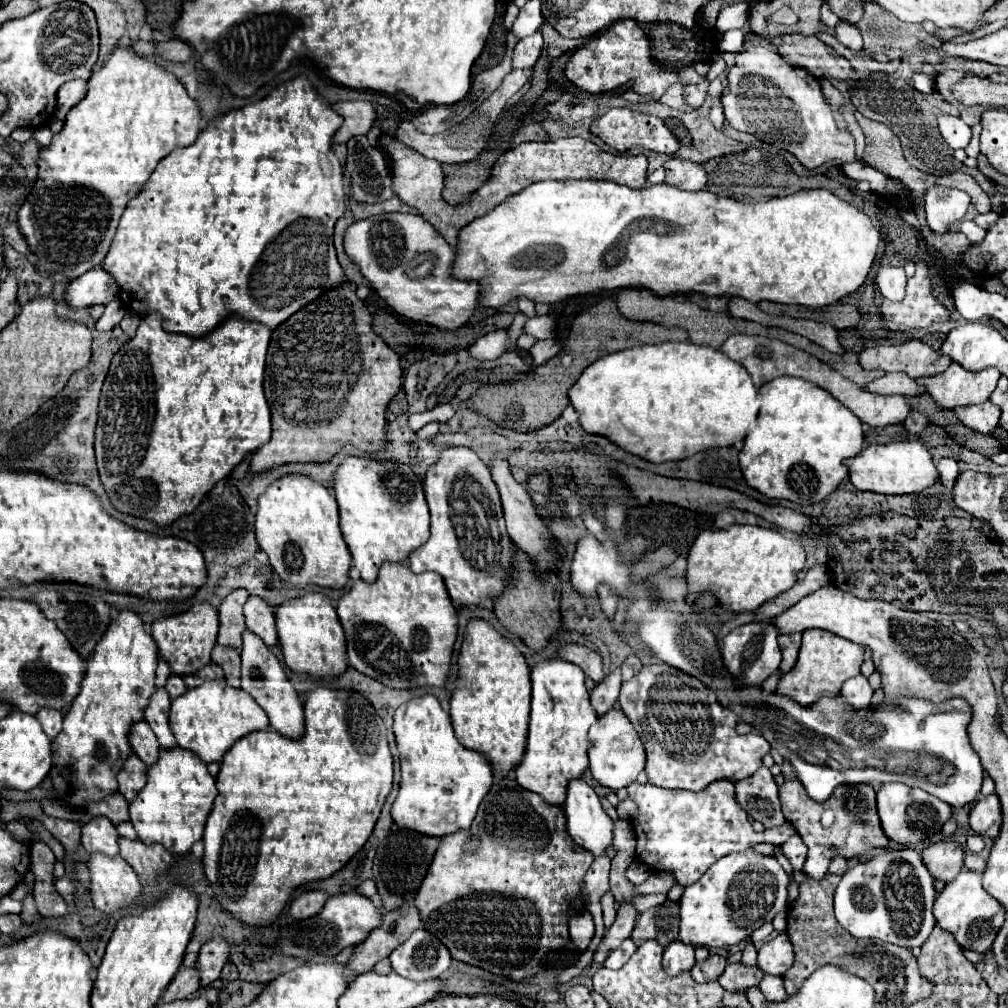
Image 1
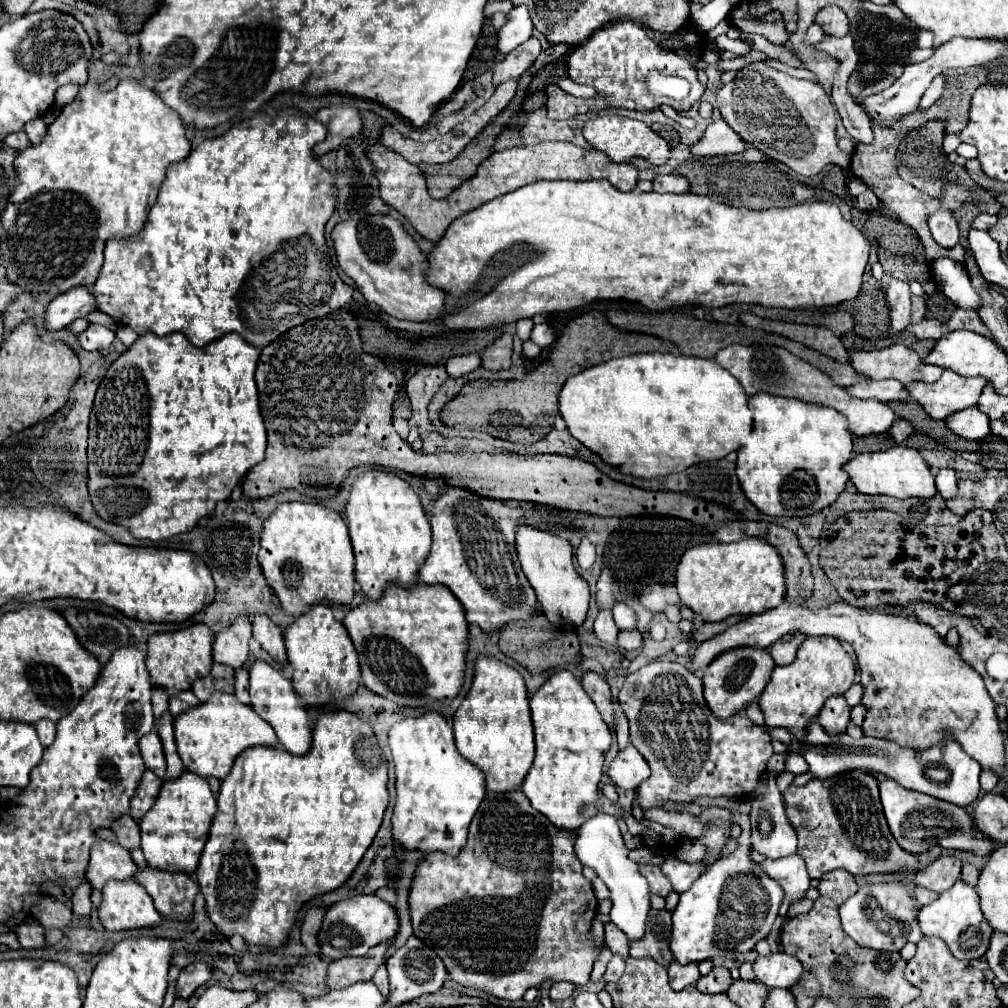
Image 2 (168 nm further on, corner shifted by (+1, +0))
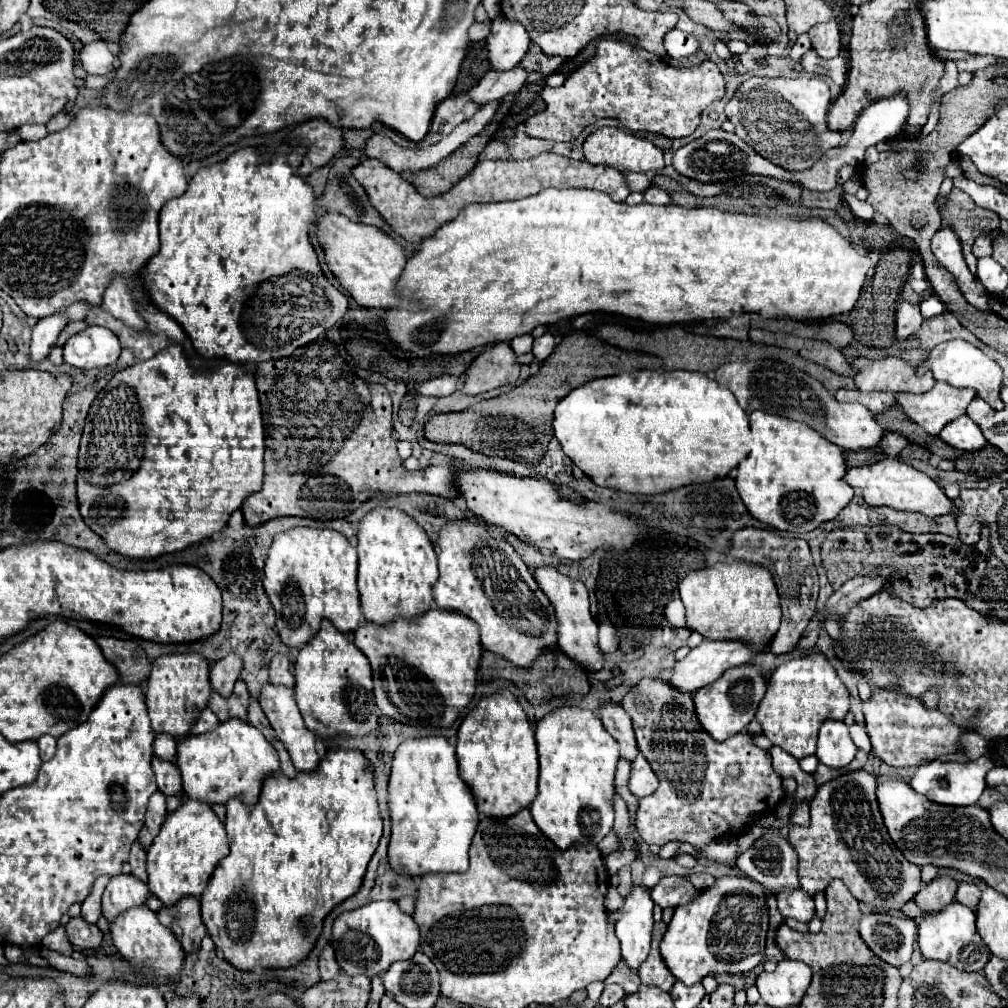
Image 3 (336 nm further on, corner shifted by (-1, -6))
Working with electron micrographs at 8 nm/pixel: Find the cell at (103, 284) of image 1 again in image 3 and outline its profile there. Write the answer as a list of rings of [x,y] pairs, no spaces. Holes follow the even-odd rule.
[[[56,312],[52,316],[38,320],[38,324],[34,326],[32,344],[30,344],[32,360],[40,362],[42,358],[46,358],[50,354],[50,350],[56,346],[56,338],[66,328],[66,324],[68,324],[68,318],[62,312]]]

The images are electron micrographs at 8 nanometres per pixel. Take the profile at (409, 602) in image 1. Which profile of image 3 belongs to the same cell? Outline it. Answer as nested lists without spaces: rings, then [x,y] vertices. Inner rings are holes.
[[[432,606],[420,618],[396,618],[388,624],[372,624],[364,622],[358,630],[354,630],[354,644],[364,652],[370,660],[374,674],[374,700],[382,714],[392,720],[412,724],[412,726],[452,726],[460,716],[460,710],[468,706],[474,688],[476,688],[476,670],[482,652],[478,624],[468,616],[456,610],[440,610]]]

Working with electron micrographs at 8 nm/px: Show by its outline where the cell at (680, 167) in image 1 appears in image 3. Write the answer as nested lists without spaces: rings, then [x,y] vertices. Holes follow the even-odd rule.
[[[650,186],[648,192],[644,192],[644,200],[648,204],[670,204],[670,194],[658,186]]]

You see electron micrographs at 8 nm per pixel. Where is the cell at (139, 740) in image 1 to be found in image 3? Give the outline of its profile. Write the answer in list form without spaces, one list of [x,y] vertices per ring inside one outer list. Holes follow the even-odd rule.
[[[152,756],[152,770],[156,774],[158,790],[162,790],[166,796],[168,794],[182,794],[182,780],[180,780],[180,772],[174,762]]]

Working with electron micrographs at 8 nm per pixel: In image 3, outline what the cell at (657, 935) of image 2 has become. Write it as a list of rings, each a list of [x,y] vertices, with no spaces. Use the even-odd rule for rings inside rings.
[[[656,922],[654,932],[652,932],[652,950],[650,950],[646,962],[642,962],[642,966],[638,968],[638,976],[644,984],[654,984],[654,986],[670,992],[676,978],[674,978],[674,974],[670,974],[668,966],[664,964],[664,960],[660,956],[660,942],[662,942],[664,932],[666,932],[666,924]]]

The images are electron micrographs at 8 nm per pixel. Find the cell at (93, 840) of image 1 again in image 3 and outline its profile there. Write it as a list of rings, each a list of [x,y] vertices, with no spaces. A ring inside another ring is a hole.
[[[134,874],[112,876],[102,896],[102,912],[108,922],[112,922],[122,910],[144,904],[148,894],[148,886],[142,880],[134,878]]]

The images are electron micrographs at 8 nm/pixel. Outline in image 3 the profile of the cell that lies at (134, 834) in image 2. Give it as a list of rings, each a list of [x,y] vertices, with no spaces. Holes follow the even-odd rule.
[[[134,842],[134,844],[132,844],[128,864],[130,864],[130,868],[132,868],[130,872],[132,872],[136,878],[140,878],[140,880],[146,882],[146,850],[142,848],[140,842]]]

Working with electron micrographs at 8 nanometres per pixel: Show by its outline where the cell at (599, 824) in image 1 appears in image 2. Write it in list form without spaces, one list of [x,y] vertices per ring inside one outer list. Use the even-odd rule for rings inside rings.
[[[598,812],[588,824],[580,826],[578,840],[576,840],[576,854],[584,866],[590,866],[598,872],[598,876],[604,880],[604,884],[610,890],[612,910],[610,920],[616,924],[630,942],[642,940],[646,932],[646,918],[650,910],[650,888],[648,880],[640,874],[638,864],[628,860],[628,848],[624,846],[618,822],[614,816],[608,816],[604,812]]]

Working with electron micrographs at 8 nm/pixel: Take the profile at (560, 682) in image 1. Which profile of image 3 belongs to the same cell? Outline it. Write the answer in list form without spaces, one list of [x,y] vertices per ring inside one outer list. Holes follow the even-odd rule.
[[[562,706],[536,724],[536,746],[540,756],[538,796],[530,812],[540,830],[566,850],[570,844],[598,844],[614,824],[614,772],[620,758],[618,742],[606,732],[592,710]]]

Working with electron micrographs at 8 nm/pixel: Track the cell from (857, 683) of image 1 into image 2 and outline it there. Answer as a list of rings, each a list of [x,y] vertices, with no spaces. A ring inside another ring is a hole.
[[[832,696],[826,700],[824,708],[818,714],[818,724],[832,736],[838,736],[846,732],[846,726],[850,722],[850,708],[844,700],[844,696]]]

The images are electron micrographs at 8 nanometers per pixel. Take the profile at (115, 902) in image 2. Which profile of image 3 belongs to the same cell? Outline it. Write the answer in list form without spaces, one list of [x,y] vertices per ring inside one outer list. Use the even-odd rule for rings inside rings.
[[[146,904],[134,906],[118,914],[110,924],[110,936],[118,952],[128,958],[134,966],[140,966],[144,974],[162,976],[162,978],[178,978],[184,952],[180,942],[174,938],[174,934],[158,922],[156,912],[152,912]]]

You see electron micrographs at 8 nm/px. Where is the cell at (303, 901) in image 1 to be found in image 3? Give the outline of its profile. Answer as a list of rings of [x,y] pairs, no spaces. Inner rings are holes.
[[[330,944],[324,946],[324,950],[322,950],[320,958],[318,958],[318,966],[320,966],[322,980],[332,980],[340,972],[340,966],[338,966],[338,962],[334,958],[334,950],[332,950]]]

